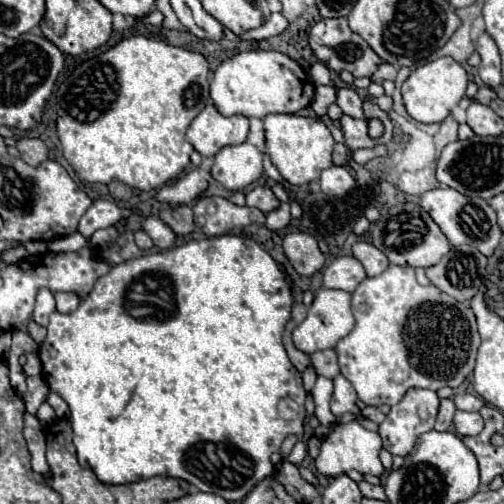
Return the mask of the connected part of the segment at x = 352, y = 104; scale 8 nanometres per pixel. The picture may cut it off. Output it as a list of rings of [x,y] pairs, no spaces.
[[[340,88],[336,104],[342,108],[344,114],[352,118],[362,118],[362,98],[356,94],[354,88]]]

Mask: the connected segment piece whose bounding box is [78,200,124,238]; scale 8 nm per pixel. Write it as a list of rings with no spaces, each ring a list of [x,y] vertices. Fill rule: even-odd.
[[[94,200],[92,206],[86,210],[86,214],[80,218],[80,234],[82,236],[92,236],[98,228],[108,228],[114,226],[120,218],[124,216],[122,208],[118,208],[110,200]]]

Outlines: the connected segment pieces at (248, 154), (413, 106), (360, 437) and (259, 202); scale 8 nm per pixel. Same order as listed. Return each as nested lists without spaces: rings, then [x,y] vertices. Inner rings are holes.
[[[250,142],[238,146],[224,146],[216,154],[210,174],[226,190],[244,190],[264,174],[262,152]]]
[[[450,56],[438,58],[438,60],[426,62],[416,68],[406,82],[402,84],[402,102],[406,112],[422,124],[434,124],[442,122],[450,110],[464,98],[466,94],[466,84],[468,84],[468,74],[466,70]]]
[[[348,422],[348,424],[338,424],[322,442],[320,456],[316,458],[316,470],[324,476],[340,476],[348,470],[358,470],[360,474],[374,474],[382,476],[384,466],[378,458],[382,448],[382,440],[376,432],[370,432],[362,428],[358,422]]]
[[[258,186],[258,188],[252,188],[246,196],[246,206],[250,208],[258,208],[262,212],[270,212],[274,208],[278,208],[278,198],[272,194],[270,188],[266,186]]]

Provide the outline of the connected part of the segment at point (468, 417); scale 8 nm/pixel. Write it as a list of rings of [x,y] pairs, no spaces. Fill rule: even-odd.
[[[456,410],[454,414],[454,426],[458,436],[476,436],[482,432],[484,422],[482,416],[478,412],[464,412],[464,410]]]

